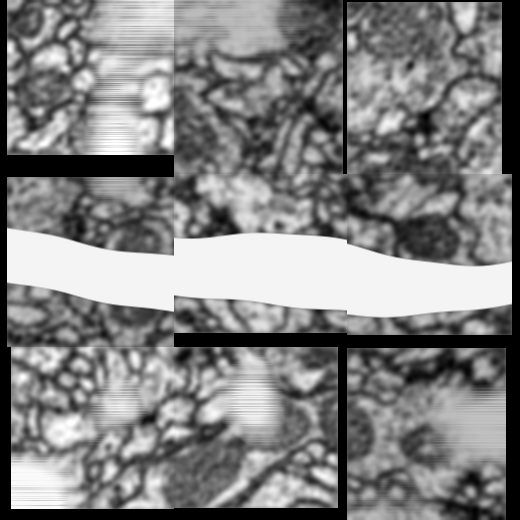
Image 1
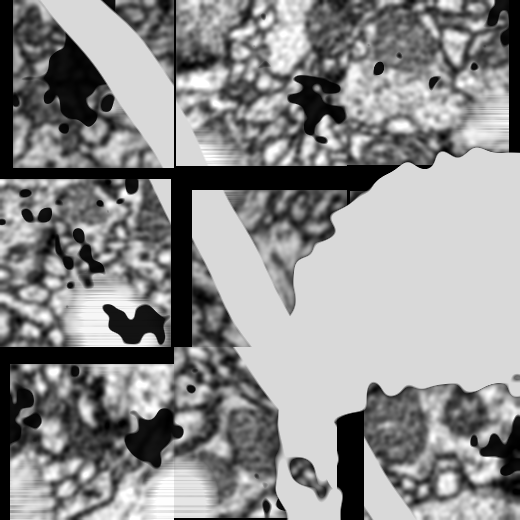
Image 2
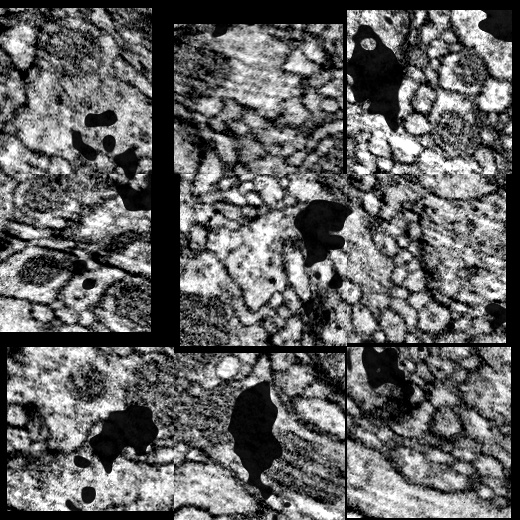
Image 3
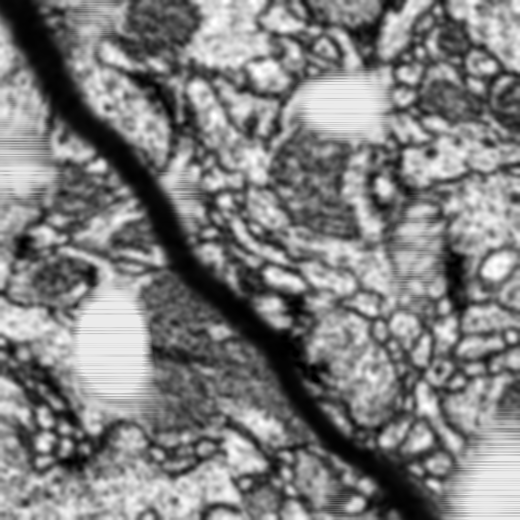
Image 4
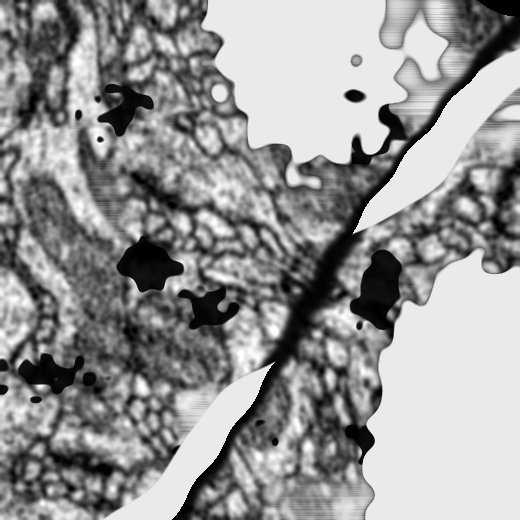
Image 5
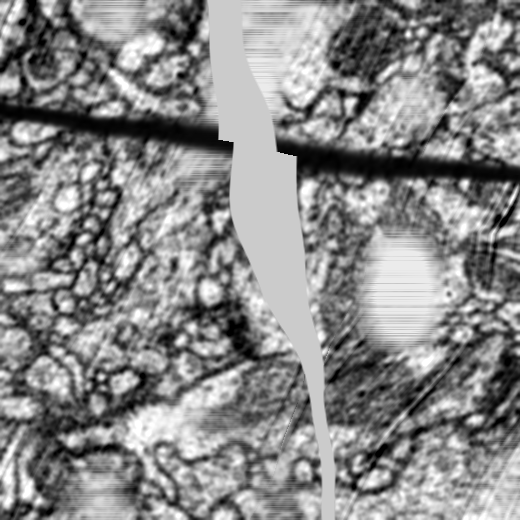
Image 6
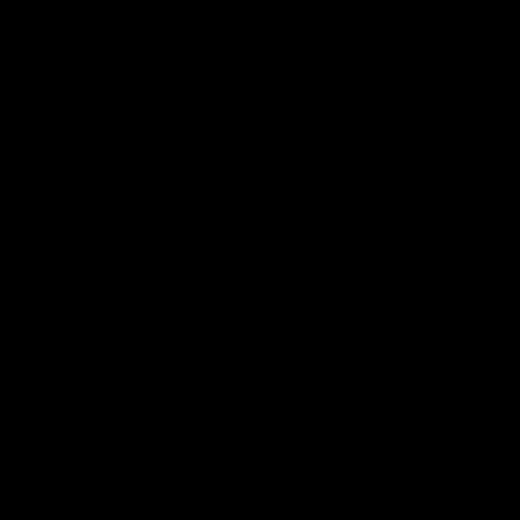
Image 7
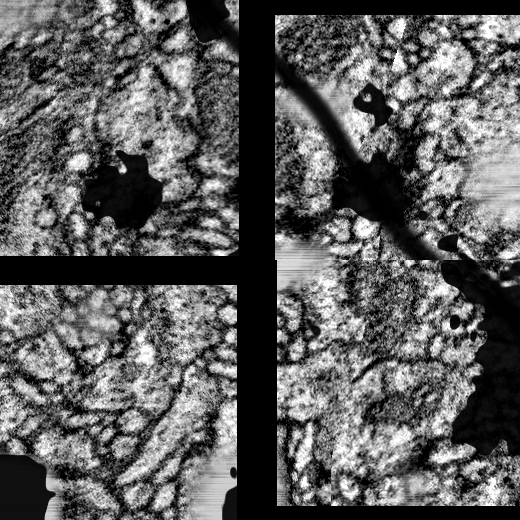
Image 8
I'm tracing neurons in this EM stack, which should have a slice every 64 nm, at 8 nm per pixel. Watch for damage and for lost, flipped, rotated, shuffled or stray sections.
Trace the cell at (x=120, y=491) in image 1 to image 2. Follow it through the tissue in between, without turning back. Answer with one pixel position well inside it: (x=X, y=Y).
(x=99, y=492)

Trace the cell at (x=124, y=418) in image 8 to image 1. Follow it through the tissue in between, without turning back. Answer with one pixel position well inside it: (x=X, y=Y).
(x=214, y=410)

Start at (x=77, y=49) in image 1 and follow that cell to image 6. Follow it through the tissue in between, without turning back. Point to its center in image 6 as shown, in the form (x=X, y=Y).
(x=97, y=91)

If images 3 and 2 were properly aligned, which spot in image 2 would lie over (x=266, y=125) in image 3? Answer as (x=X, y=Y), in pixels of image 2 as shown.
(x=281, y=88)

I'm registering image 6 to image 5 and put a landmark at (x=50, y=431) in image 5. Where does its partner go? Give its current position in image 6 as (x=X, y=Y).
(x=464, y=420)

